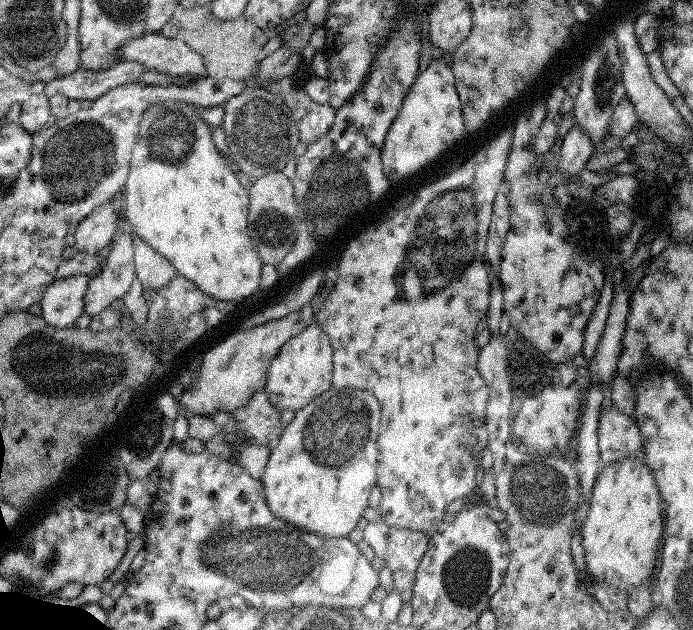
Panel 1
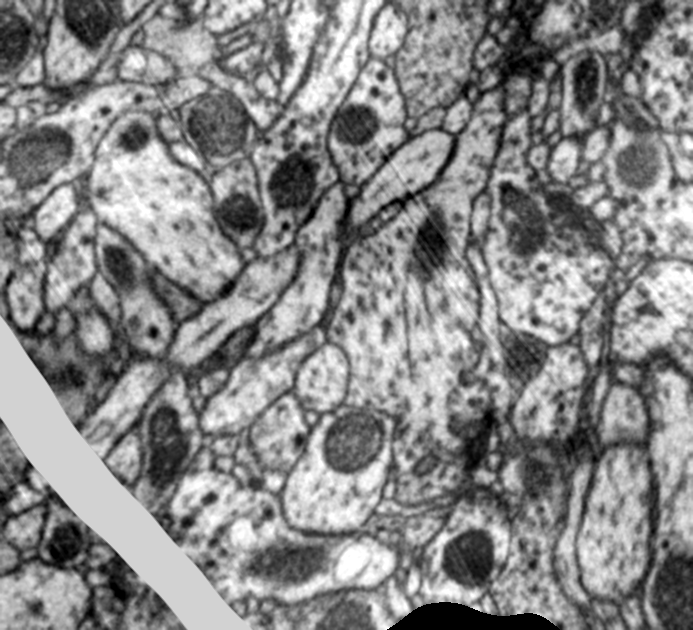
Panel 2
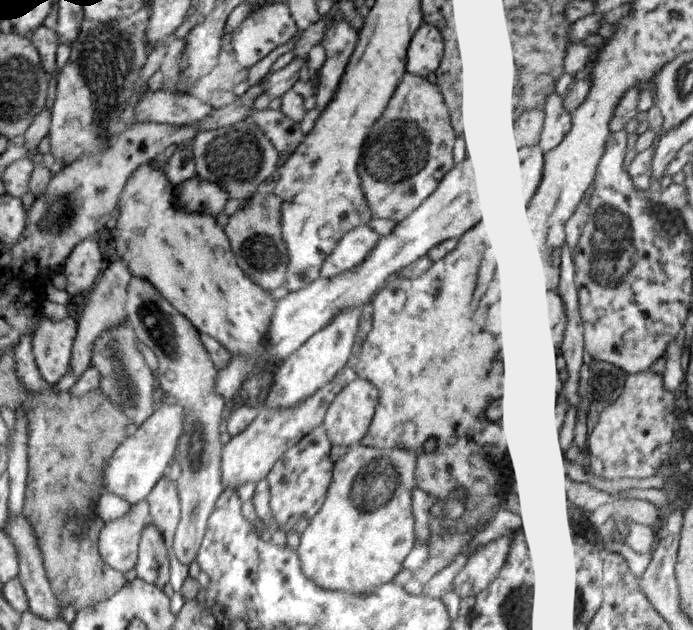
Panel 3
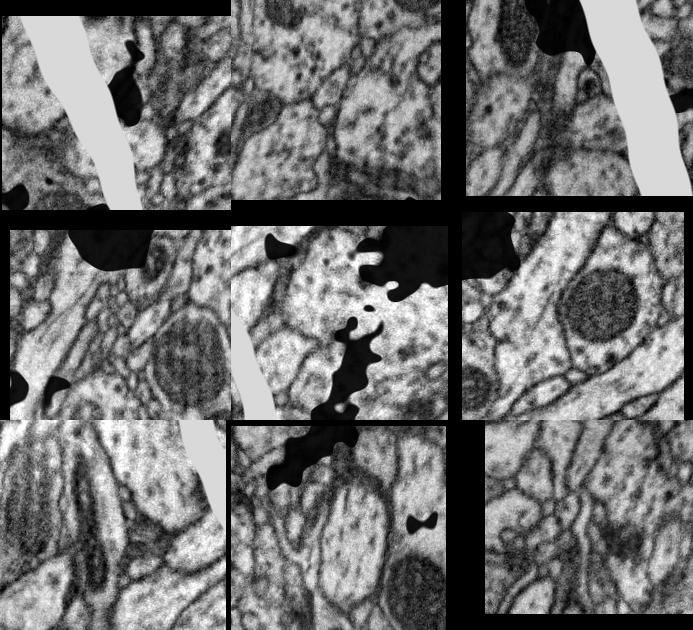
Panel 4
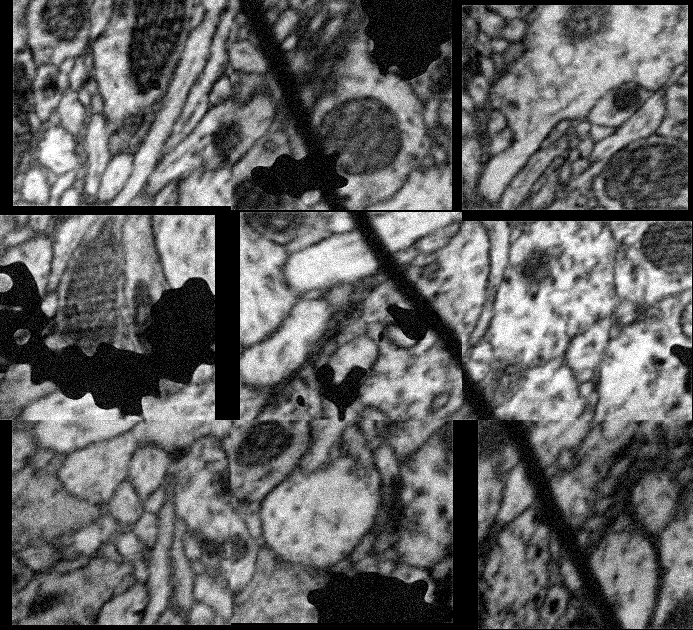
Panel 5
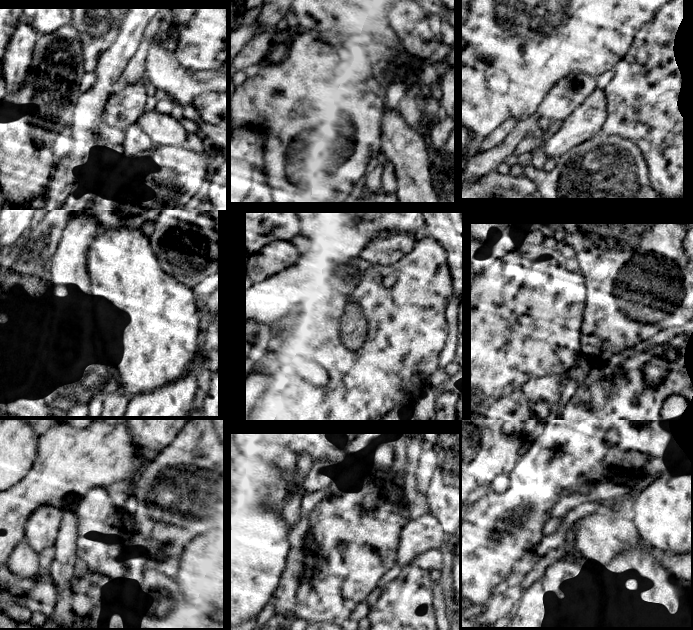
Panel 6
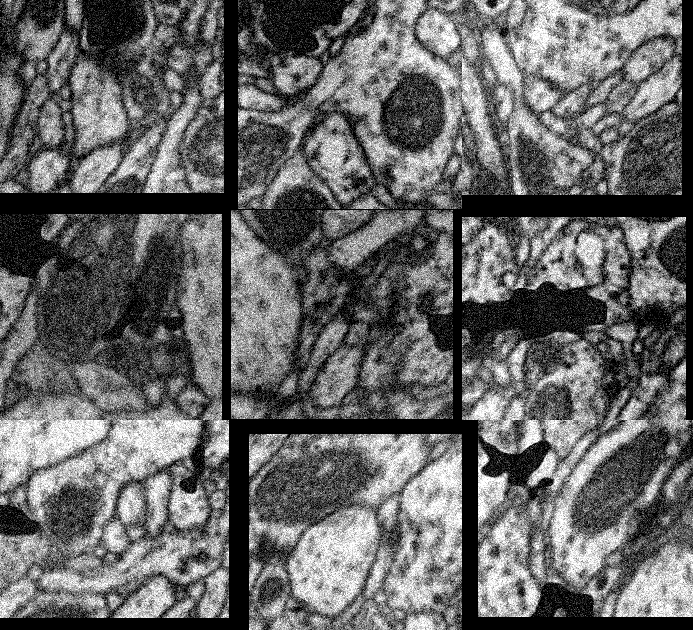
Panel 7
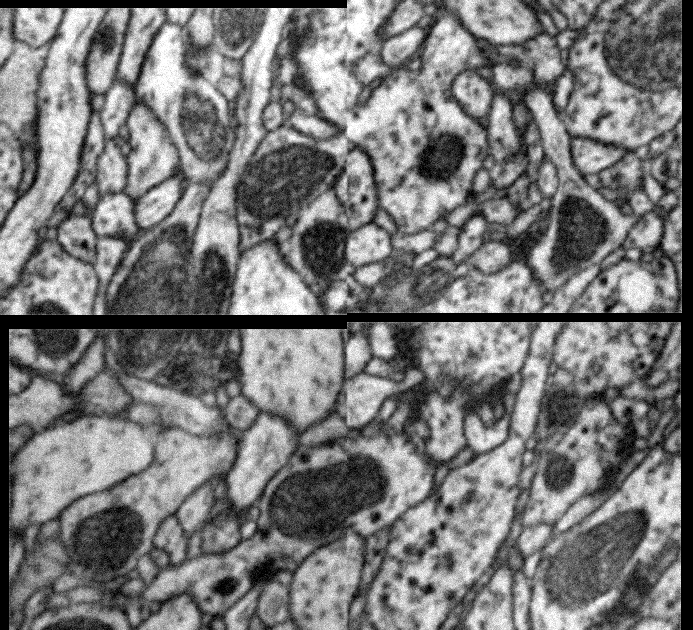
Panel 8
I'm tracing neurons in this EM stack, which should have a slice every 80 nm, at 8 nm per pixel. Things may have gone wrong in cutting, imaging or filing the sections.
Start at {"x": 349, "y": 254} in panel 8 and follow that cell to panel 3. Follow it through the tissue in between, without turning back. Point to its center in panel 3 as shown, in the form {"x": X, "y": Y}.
{"x": 354, "y": 247}

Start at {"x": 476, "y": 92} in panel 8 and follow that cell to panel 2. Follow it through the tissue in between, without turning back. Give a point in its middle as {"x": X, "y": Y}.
{"x": 389, "y": 29}

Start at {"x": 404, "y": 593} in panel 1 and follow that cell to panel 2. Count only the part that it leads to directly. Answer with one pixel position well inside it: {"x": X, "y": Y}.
{"x": 418, "y": 530}

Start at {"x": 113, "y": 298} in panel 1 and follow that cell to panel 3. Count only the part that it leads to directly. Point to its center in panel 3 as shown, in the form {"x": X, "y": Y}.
{"x": 105, "y": 310}

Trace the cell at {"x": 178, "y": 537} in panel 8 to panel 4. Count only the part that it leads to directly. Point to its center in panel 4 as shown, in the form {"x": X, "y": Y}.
{"x": 557, "y": 437}

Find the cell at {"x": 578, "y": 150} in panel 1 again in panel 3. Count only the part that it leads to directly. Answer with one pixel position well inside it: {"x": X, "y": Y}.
{"x": 671, "y": 142}

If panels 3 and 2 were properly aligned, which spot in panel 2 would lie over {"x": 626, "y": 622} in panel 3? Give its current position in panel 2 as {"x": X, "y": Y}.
{"x": 527, "y": 592}

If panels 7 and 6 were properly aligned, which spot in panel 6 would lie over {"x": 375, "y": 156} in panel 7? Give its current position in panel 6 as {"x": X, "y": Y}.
{"x": 272, "y": 192}

